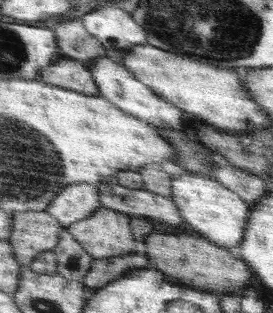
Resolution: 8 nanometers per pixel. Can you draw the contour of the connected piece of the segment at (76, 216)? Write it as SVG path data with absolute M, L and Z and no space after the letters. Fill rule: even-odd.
M80 182L67 185L48 205L45 211L67 227L90 217L100 207L96 186Z

